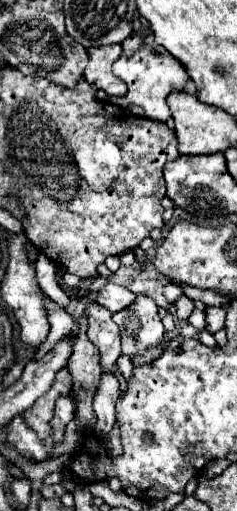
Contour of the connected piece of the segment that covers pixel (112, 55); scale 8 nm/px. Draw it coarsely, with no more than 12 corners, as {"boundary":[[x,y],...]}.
{"boundary":[[122,46],[88,48],[86,82],[108,96],[124,96],[126,84],[112,74]]}

